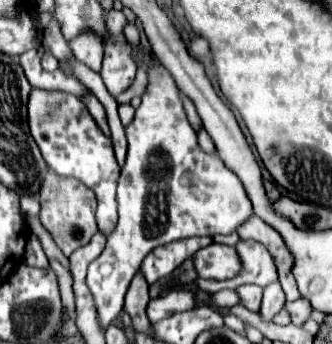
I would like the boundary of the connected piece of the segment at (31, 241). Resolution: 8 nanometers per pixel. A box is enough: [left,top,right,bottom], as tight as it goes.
[24,235,48,267]

